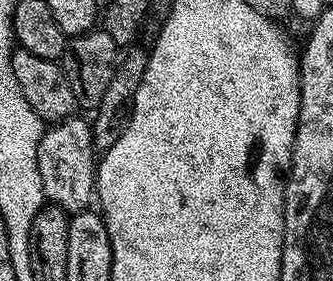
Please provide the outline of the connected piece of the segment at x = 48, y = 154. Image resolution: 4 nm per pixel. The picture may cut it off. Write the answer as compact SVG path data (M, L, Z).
M79 118L62 119L59 123L48 126L37 145L37 169L41 169L43 198L48 204L68 213L88 210L96 198L95 136L92 124Z

